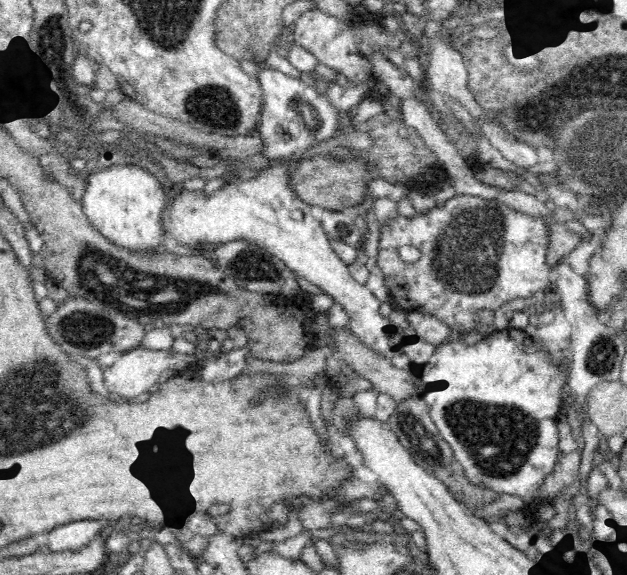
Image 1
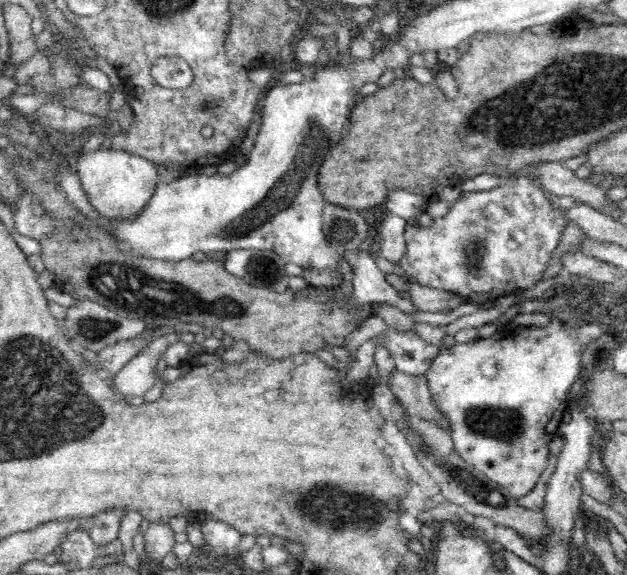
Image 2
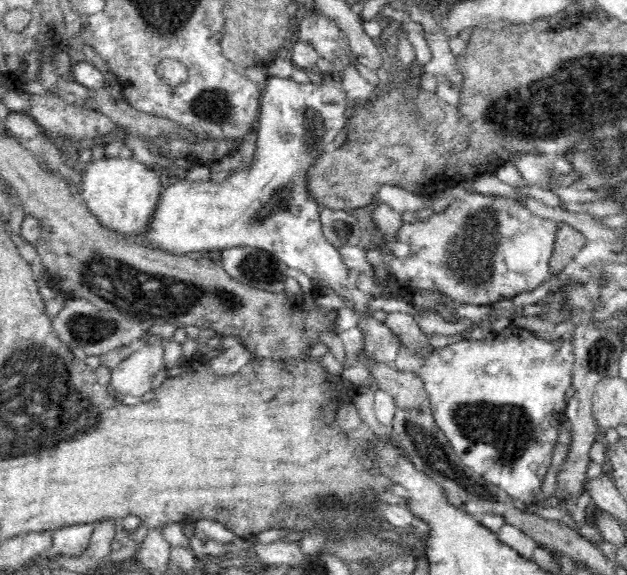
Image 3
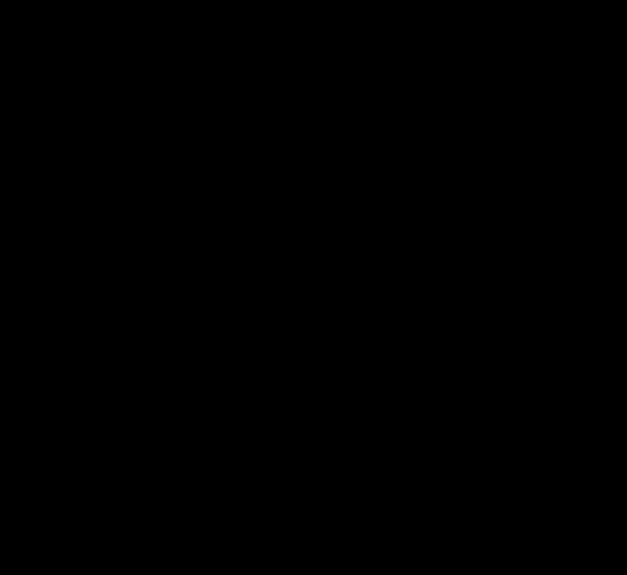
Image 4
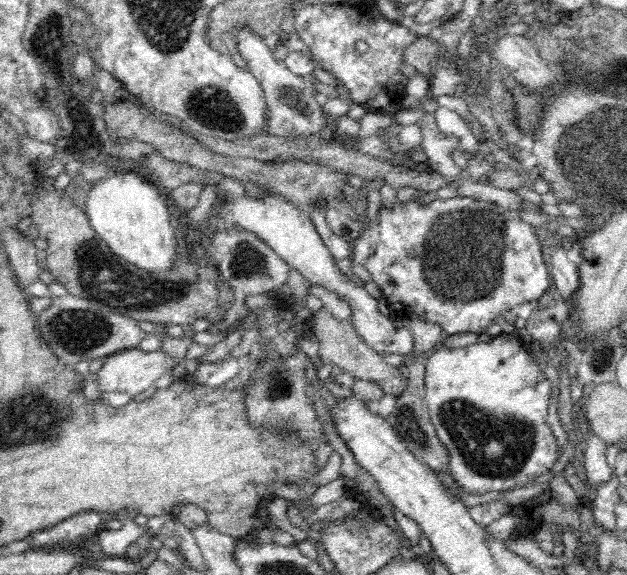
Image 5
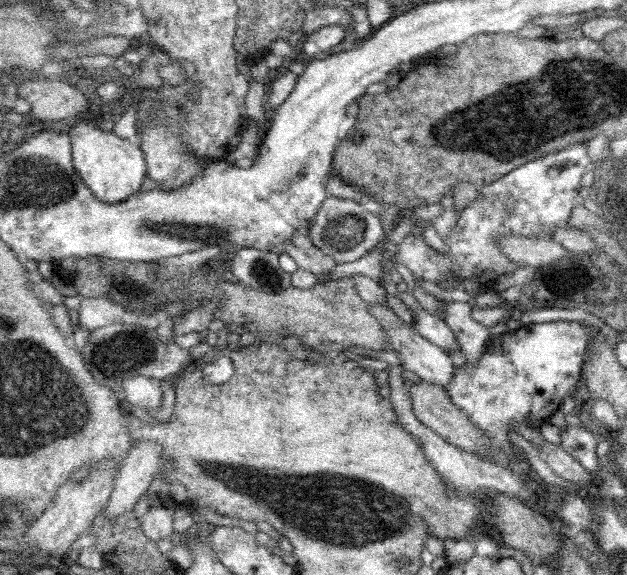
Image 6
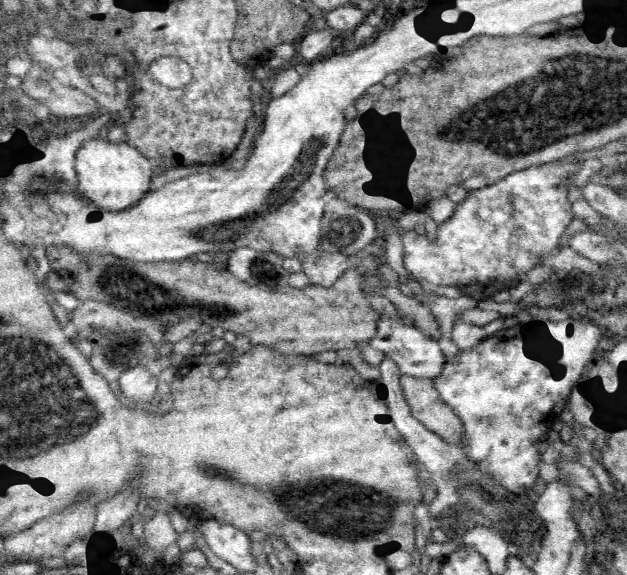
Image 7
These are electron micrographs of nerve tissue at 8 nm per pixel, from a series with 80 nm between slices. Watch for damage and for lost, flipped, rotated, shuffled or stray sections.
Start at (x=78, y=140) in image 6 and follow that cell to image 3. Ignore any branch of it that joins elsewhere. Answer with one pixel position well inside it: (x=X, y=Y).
(x=122, y=193)

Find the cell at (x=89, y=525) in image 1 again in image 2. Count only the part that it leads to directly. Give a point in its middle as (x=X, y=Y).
(x=77, y=550)

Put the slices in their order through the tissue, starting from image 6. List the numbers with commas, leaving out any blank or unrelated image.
6, 7, 2, 3, 1, 5

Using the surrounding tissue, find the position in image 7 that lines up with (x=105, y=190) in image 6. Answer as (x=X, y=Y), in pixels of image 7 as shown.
(x=105, y=190)

